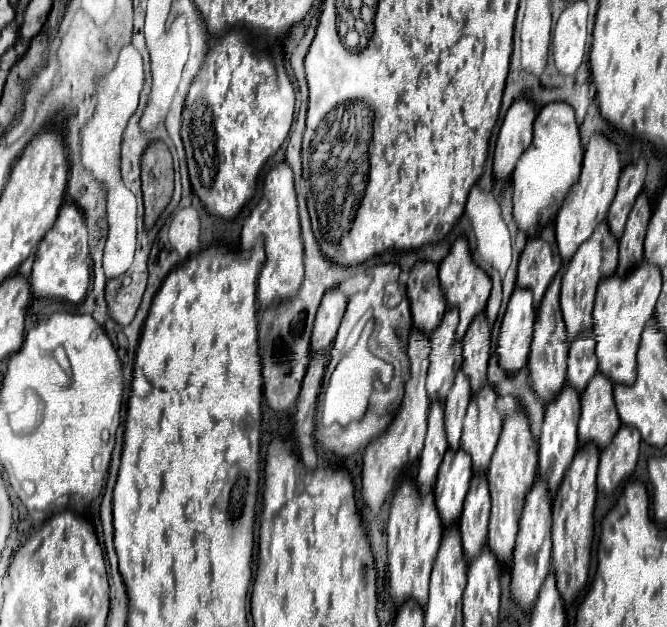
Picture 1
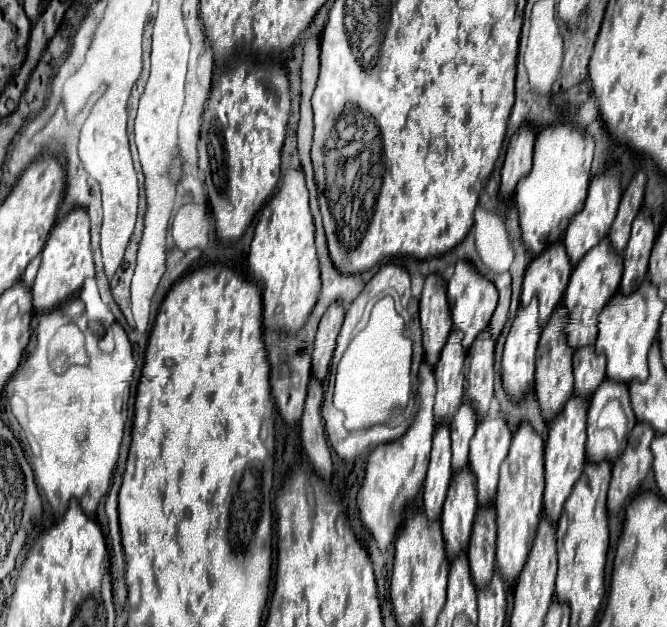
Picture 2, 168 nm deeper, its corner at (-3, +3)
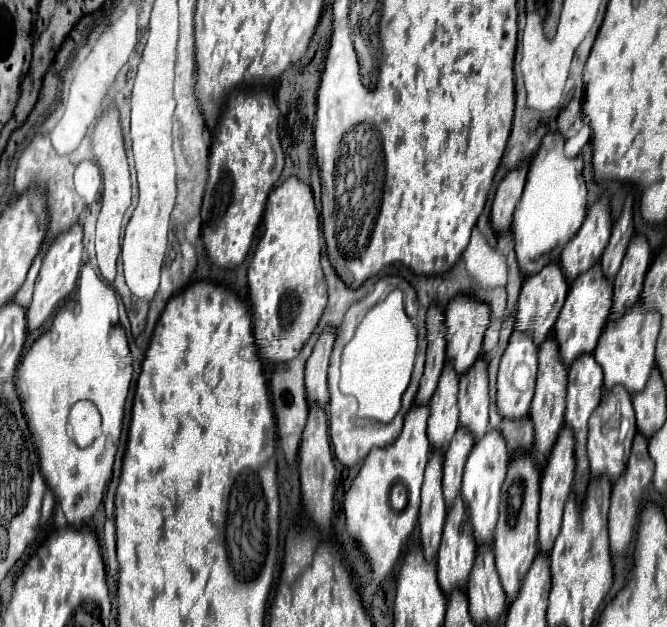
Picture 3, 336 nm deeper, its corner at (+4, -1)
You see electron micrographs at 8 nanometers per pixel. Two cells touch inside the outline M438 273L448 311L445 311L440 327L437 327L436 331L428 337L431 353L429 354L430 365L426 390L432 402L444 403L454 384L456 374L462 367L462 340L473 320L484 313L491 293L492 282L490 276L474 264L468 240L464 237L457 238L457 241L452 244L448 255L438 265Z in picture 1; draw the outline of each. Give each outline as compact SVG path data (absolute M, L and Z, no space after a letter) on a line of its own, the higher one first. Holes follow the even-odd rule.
M464 237L457 238L457 241L452 244L452 248L448 251L446 258L438 265L438 273L448 309L456 309L458 311L460 322L457 326L456 338L462 341L469 325L472 325L473 320L478 315L484 313L491 293L491 278L483 269L474 264L468 240Z
M456 309L445 311L440 327L429 335L431 353L426 390L432 402L444 403L456 374L462 367L462 341L457 340L456 330L460 317Z

